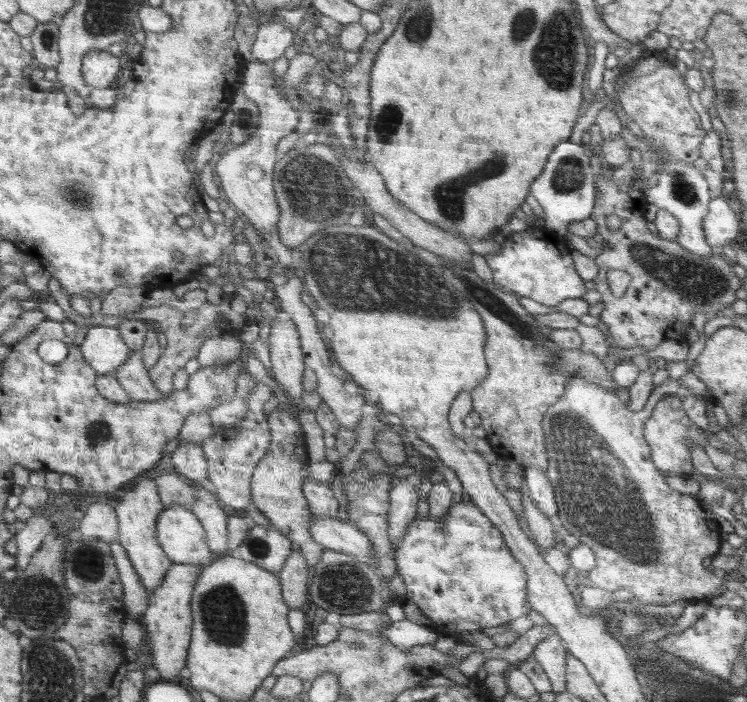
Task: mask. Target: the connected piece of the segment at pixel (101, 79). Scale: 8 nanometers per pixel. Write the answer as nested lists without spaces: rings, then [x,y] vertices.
[[[94,51],[84,58],[86,84],[101,89],[110,87],[120,72],[118,58],[107,51]]]

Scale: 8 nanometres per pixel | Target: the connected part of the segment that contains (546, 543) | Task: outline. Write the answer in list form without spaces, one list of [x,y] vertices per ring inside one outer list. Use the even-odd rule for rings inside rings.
[[[525,490],[521,493],[524,518],[526,518],[530,532],[532,532],[534,542],[538,544],[538,551],[550,550],[554,547],[556,529],[553,528],[549,519],[545,516],[546,514],[536,506],[530,495],[526,494]]]

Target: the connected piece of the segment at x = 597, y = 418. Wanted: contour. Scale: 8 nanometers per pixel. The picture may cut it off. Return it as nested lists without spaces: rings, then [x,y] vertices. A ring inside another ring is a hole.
[[[575,375],[568,384],[562,402],[558,401],[558,406],[554,406],[554,410],[550,410],[550,414],[546,414],[546,440],[548,444],[549,466],[545,474],[550,480],[556,503],[558,503],[558,516],[562,521],[561,530],[568,530],[572,536],[576,536],[582,544],[590,546],[594,556],[596,557],[596,566],[588,572],[588,580],[592,580],[593,586],[598,586],[614,592],[618,588],[628,590],[634,596],[637,605],[645,606],[647,604],[668,605],[672,602],[691,602],[704,600],[714,594],[714,590],[718,590],[722,586],[723,579],[708,572],[702,566],[702,560],[706,556],[712,556],[714,552],[718,552],[720,548],[720,524],[712,522],[712,516],[708,512],[704,512],[700,508],[700,504],[694,500],[692,496],[686,496],[675,489],[672,490],[664,476],[660,474],[657,465],[653,462],[652,448],[649,446],[648,440],[643,433],[644,424],[650,418],[651,410],[646,406],[642,411],[632,411],[614,392],[606,391],[599,385],[586,383]]]

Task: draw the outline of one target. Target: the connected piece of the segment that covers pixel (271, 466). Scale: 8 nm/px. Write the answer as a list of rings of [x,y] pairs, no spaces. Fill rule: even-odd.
[[[290,400],[286,407],[277,407],[265,415],[266,423],[270,427],[270,446],[252,473],[251,504],[266,516],[276,530],[293,539],[297,550],[306,558],[306,564],[312,569],[318,564],[325,548],[310,535],[309,527],[313,515],[303,495],[302,486],[304,480],[309,478],[310,463],[306,452],[306,438],[299,418],[300,412],[304,409],[302,404]]]

